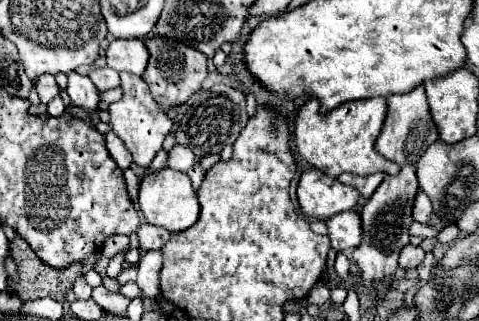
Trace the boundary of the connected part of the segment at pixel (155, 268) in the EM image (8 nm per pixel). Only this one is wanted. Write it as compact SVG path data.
M146 252L138 262L136 284L140 290L158 290L158 272L162 268L162 252Z

